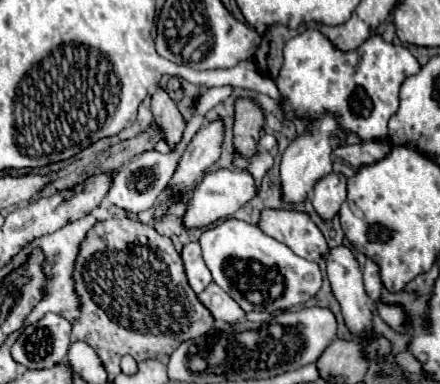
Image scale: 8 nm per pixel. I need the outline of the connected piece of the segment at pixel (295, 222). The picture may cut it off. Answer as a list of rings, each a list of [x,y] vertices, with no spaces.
[[[264,211],[260,227],[266,235],[288,245],[296,255],[318,261],[326,251],[326,239],[320,229],[300,211]]]

